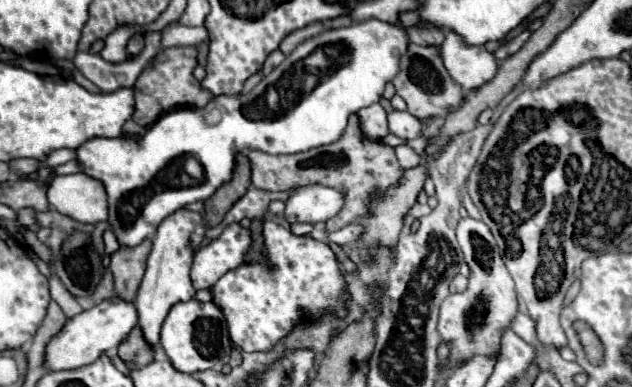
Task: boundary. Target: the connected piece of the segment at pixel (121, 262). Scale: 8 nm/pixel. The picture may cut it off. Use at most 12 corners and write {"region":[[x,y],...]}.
{"region":[[152,240],[112,254],[114,298],[132,302]]}

